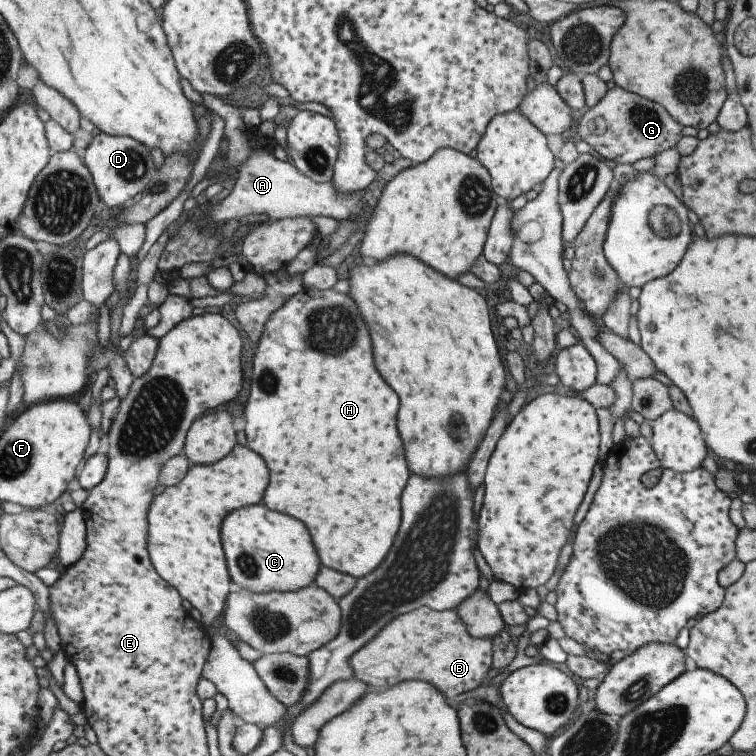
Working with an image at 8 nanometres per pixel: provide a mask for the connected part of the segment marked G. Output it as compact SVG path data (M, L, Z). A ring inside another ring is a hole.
M618 86L607 89L591 108L585 109L576 127L578 138L587 142L599 157L630 165L675 147L682 137L681 130L682 125L657 103Z

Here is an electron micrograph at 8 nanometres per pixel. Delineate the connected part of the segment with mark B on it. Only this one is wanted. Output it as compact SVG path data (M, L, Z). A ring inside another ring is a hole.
M422 606L395 616L365 646L349 656L352 676L367 686L389 688L405 680L431 684L447 702L457 694L475 690L492 664L491 638L474 638L467 634L455 609L434 611Z

